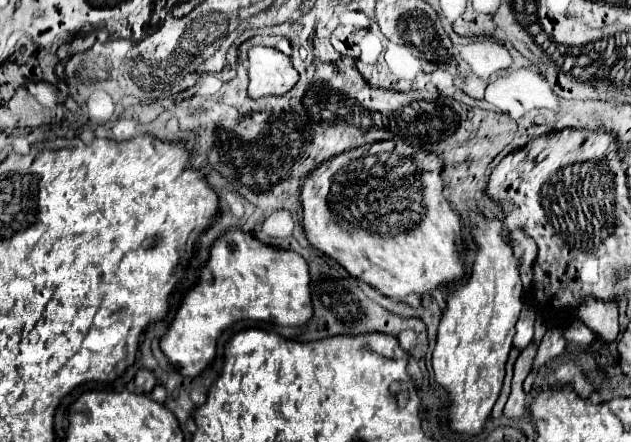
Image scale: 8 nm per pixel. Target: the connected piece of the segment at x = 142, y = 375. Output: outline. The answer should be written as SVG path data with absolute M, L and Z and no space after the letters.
M139 369L133 383L135 383L135 387L137 387L139 391L143 391L143 393L149 395L149 393L153 391L153 387L157 385L157 379L155 379L153 371L149 371L149 369Z

